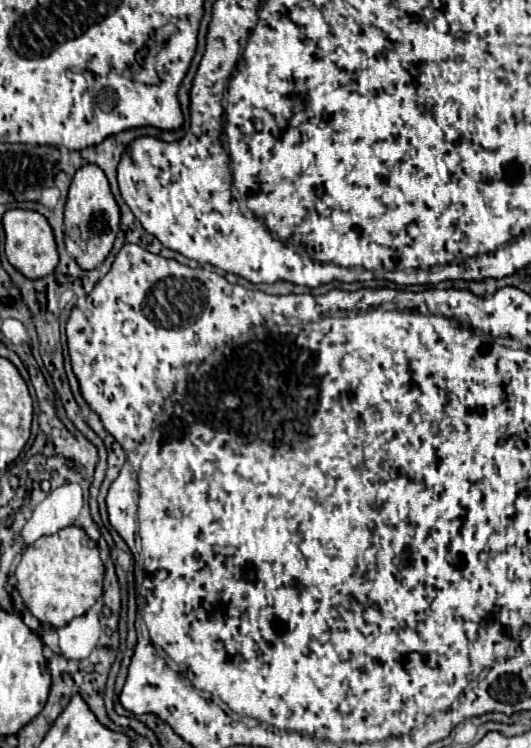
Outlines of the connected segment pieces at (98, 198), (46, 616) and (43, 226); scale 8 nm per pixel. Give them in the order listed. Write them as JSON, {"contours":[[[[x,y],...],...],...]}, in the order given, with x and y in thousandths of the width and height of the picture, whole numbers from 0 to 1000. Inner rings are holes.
{"contours":[[[[164,219],[145,227],[126,273],[122,273],[122,329],[126,337],[141,345],[149,358],[179,361],[190,356],[213,332],[213,321],[224,310],[224,275],[205,254],[205,243],[190,225]]],[[[119,706],[96,717],[81,717],[73,719],[66,727],[51,730],[43,735],[40,751],[32,754],[28,762],[28,773],[32,773],[32,789],[51,810],[51,816],[77,832],[77,834],[92,834],[100,840],[122,837],[126,832],[134,832],[145,824],[156,824],[194,794],[194,751],[186,743],[183,730],[164,719],[164,714],[153,706]]],[[[13,281],[6,289],[9,305],[9,340],[21,356],[28,356],[47,372],[73,374],[92,369],[111,353],[111,337],[104,329],[100,307],[85,289],[58,281]]]]}

